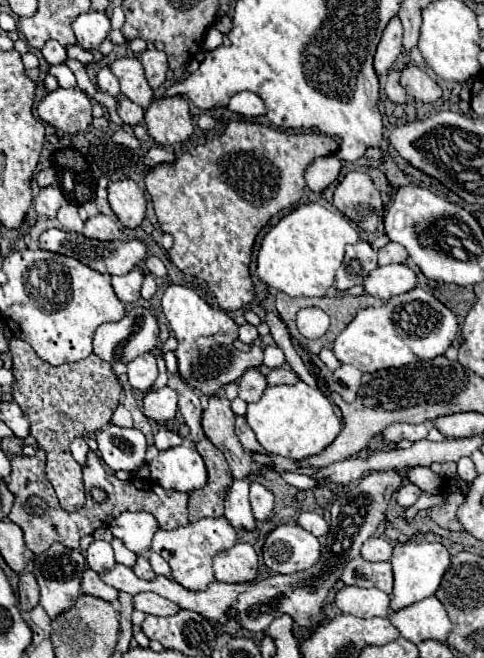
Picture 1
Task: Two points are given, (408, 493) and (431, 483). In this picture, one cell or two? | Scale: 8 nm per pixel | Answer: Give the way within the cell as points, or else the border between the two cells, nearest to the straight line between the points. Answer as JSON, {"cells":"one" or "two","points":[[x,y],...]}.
{"cells":"two","points":[[406,479],[412,481],[412,483],[415,483],[418,487],[420,487],[424,495]]}

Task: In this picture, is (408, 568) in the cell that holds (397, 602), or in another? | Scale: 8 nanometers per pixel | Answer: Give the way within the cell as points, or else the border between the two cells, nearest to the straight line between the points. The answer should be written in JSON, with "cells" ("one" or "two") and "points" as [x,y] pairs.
{"cells":"one","points":[[403,585]]}

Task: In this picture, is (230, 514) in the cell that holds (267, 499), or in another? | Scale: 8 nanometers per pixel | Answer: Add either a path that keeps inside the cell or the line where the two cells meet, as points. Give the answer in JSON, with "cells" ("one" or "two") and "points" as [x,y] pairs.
{"cells":"two","points":[[251,481],[249,498],[254,517],[257,520]]}

